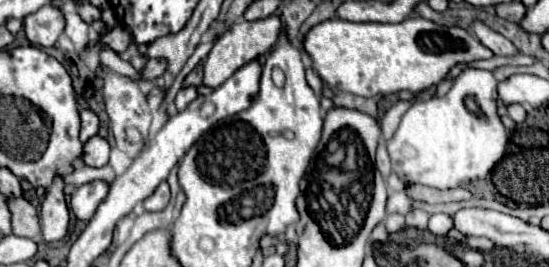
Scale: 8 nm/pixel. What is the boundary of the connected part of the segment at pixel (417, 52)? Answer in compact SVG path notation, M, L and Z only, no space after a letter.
M410 16L400 24L324 20L306 32L304 52L310 56L316 74L330 88L356 96L394 94L402 90L418 92L442 82L448 70L458 62L494 56L472 32L438 26L420 16Z

